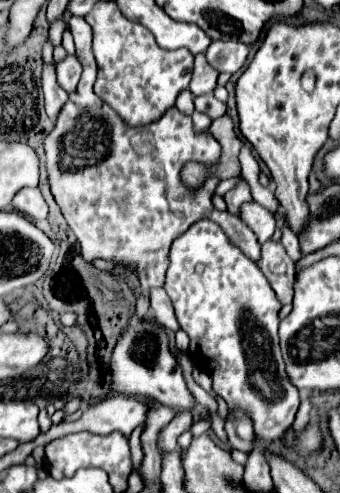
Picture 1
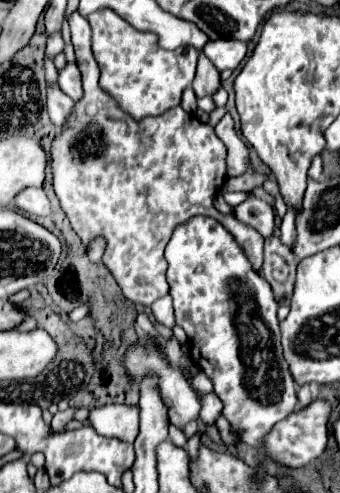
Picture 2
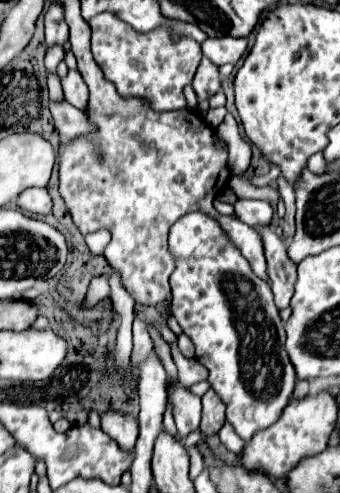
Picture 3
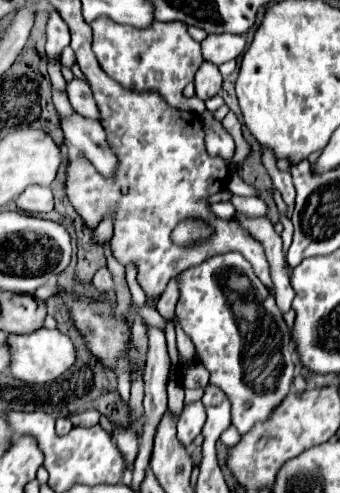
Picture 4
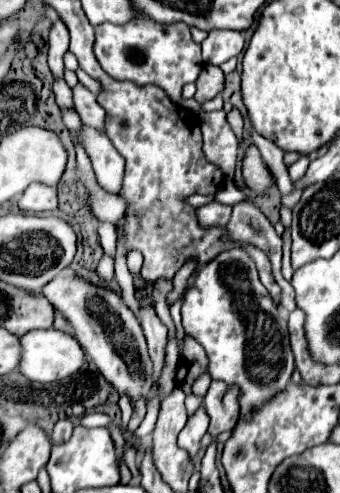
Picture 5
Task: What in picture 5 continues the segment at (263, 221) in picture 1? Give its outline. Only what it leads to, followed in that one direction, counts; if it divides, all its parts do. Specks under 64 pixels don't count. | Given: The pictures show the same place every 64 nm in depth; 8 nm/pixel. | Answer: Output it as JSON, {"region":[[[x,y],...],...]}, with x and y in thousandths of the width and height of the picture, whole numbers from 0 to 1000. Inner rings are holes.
{"region":[[[665,365],[665,369],[641,381],[641,389],[629,394],[629,406],[659,410],[659,414],[694,414],[694,410],[724,406],[724,398],[718,398],[694,377],[688,377],[682,365]]]}

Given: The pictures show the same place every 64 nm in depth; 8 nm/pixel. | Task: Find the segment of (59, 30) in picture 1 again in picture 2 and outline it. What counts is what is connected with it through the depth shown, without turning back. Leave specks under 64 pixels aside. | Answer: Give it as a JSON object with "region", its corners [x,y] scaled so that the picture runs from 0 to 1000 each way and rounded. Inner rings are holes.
{"region":[[[162,65],[153,73],[138,75],[135,118],[159,122],[165,110],[176,110],[188,101],[191,85],[176,65]]]}

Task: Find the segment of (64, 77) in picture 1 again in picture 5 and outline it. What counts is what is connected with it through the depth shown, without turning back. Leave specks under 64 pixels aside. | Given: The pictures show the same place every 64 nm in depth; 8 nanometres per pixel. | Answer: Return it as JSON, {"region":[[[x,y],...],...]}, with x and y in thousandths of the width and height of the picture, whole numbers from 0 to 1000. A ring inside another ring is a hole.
{"region":[[[241,170],[212,178],[212,187],[218,187],[218,215],[224,215],[224,227],[241,239],[241,252],[265,256],[265,260],[276,260],[288,268],[312,268],[312,256],[306,256],[312,227],[282,207],[282,195],[271,187],[259,187]]]}

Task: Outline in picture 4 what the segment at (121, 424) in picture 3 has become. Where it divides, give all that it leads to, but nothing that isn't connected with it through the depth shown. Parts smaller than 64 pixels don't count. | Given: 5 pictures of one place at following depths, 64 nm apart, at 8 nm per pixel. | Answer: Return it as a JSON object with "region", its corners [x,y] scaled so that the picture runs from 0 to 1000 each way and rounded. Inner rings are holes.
{"region":[[[335,868],[335,892],[371,933],[371,945],[388,953],[388,937],[400,933],[400,917],[406,917],[406,884],[388,872]]]}

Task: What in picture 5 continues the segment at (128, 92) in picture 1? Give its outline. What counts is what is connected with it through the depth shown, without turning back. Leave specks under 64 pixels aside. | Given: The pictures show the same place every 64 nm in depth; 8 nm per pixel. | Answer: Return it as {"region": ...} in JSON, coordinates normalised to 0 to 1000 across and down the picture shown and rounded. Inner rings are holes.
{"region":[[[400,32],[371,49],[294,49],[282,53],[282,89],[276,89],[282,122],[300,142],[341,162],[382,162],[406,174],[459,170],[471,174],[506,207],[582,227],[588,211],[576,203],[535,203],[535,174],[571,166],[594,146],[594,110],[588,89],[576,89],[559,73],[559,57],[541,45],[518,49],[471,49],[435,32]]]}

